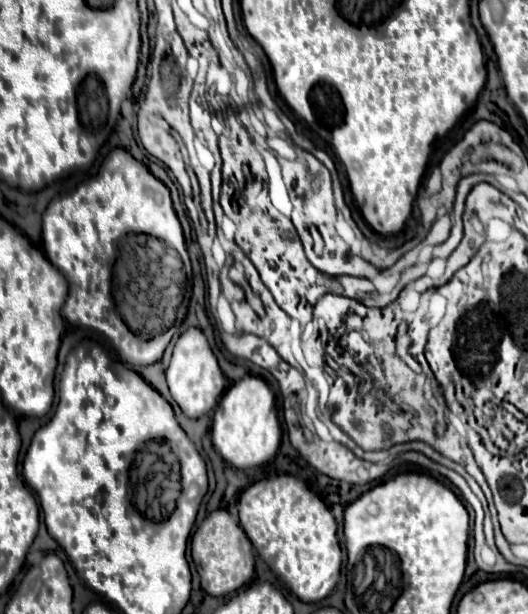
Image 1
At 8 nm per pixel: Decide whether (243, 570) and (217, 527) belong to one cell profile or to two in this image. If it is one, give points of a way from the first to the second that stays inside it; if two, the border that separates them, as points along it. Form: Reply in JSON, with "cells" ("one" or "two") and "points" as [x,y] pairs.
{"cells":"one","points":[[232,549]]}

